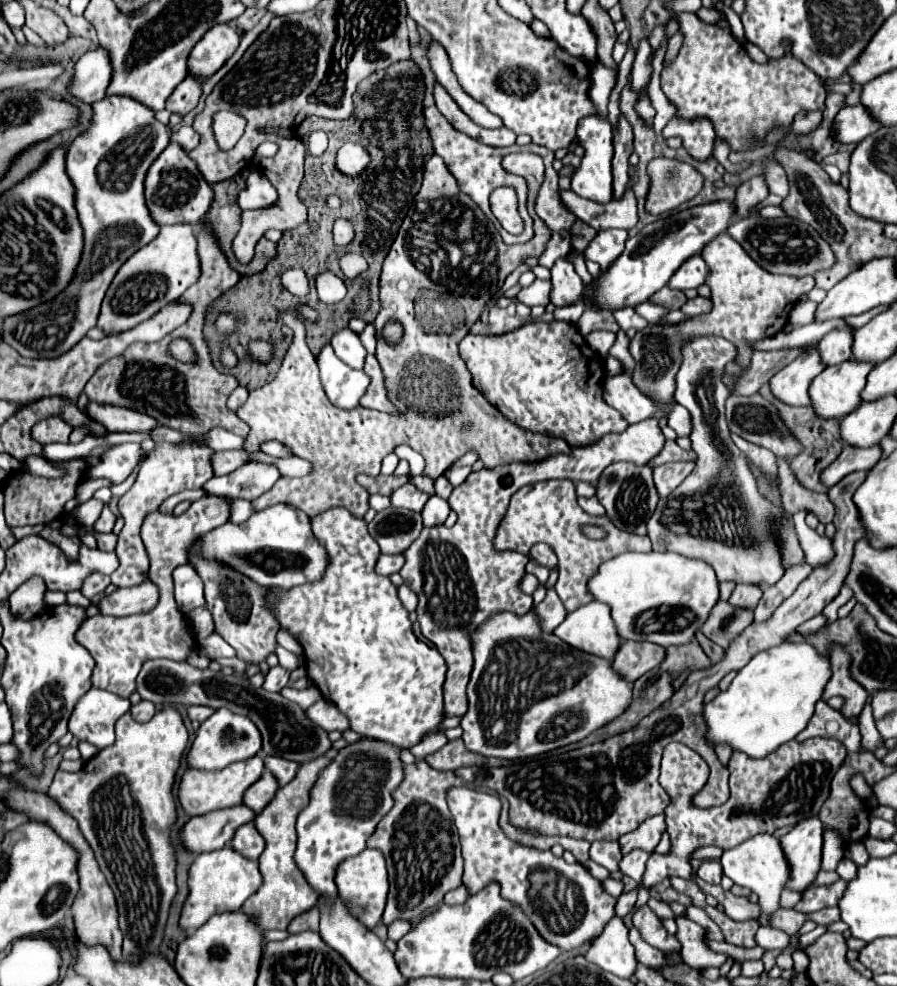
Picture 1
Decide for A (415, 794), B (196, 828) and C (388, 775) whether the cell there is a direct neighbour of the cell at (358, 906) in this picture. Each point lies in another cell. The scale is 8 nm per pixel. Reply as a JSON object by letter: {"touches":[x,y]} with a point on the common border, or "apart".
{"A":{"touches":[387,877]},"B":"apart","C":{"touches":[338,864]}}

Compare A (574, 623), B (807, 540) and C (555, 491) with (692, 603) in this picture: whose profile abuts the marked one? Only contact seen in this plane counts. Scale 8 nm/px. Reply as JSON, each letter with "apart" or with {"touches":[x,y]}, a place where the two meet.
{"A":{"touches":[610,615]},"B":"apart","C":{"touches":[608,560]}}

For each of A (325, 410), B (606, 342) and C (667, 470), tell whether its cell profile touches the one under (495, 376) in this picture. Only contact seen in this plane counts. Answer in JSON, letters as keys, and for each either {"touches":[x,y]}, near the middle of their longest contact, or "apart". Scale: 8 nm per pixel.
{"A":{"touches":[495,407]},"B":{"touches":[592,348]},"C":"apart"}

